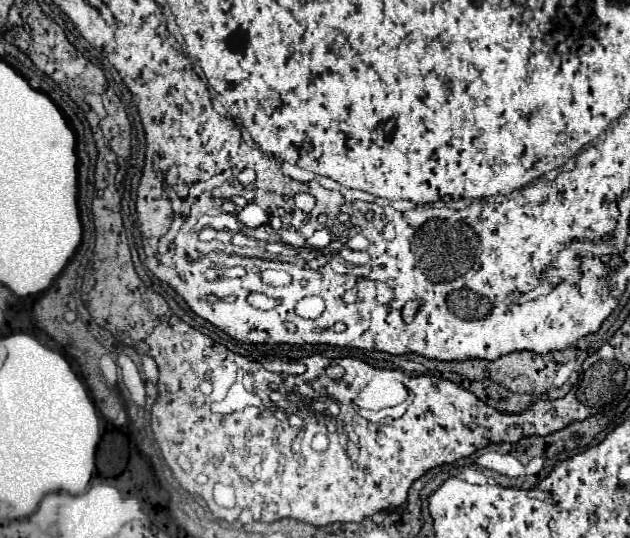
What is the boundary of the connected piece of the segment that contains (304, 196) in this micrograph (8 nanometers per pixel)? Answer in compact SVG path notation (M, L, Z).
M300 193L294 197L295 206L305 213L309 213L315 206L315 198L307 193Z

